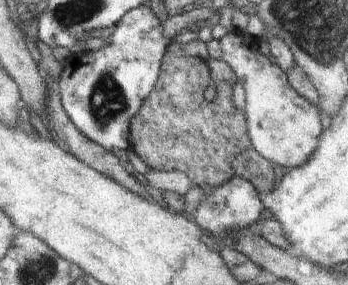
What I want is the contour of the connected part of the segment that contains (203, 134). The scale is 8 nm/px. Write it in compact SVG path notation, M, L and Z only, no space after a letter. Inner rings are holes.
M163 54L158 80L151 94L129 122L128 140L135 154L150 170L180 171L192 183L201 188L218 188L232 177L251 182L257 193L268 193L276 182L272 164L262 158L250 144L243 111L237 110L231 100L231 84L228 81L214 81L206 60L199 57Z

